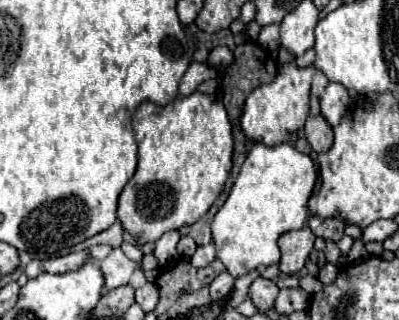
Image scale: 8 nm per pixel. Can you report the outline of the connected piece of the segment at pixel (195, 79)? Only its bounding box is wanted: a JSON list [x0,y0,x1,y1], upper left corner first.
[180,62,218,96]

